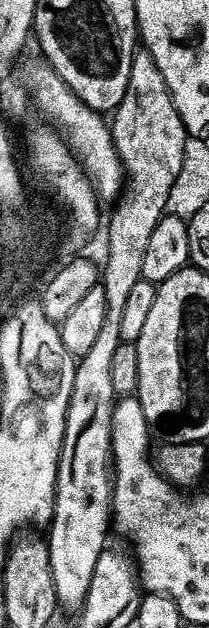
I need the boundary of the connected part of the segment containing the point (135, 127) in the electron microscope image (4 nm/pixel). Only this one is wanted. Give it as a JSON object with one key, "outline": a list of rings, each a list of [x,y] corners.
{"outline":[[[145,47],[133,55],[125,95],[112,117],[115,117],[109,121],[112,142],[123,165],[125,188],[114,202],[109,224],[109,255],[101,267],[105,323],[101,323],[101,332],[97,334],[93,347],[78,358],[75,366],[63,446],[59,452],[55,513],[49,526],[51,534],[45,537],[55,600],[60,610],[74,610],[85,599],[97,559],[108,544],[113,488],[111,410],[117,400],[109,379],[109,366],[113,363],[113,351],[117,351],[121,344],[121,314],[125,311],[125,302],[129,300],[129,290],[133,283],[141,280],[141,263],[149,247],[149,235],[153,235],[153,227],[157,227],[159,220],[168,212],[170,189],[181,172],[188,139],[181,115],[177,115],[177,107],[173,107],[169,87],[153,55]]]}

